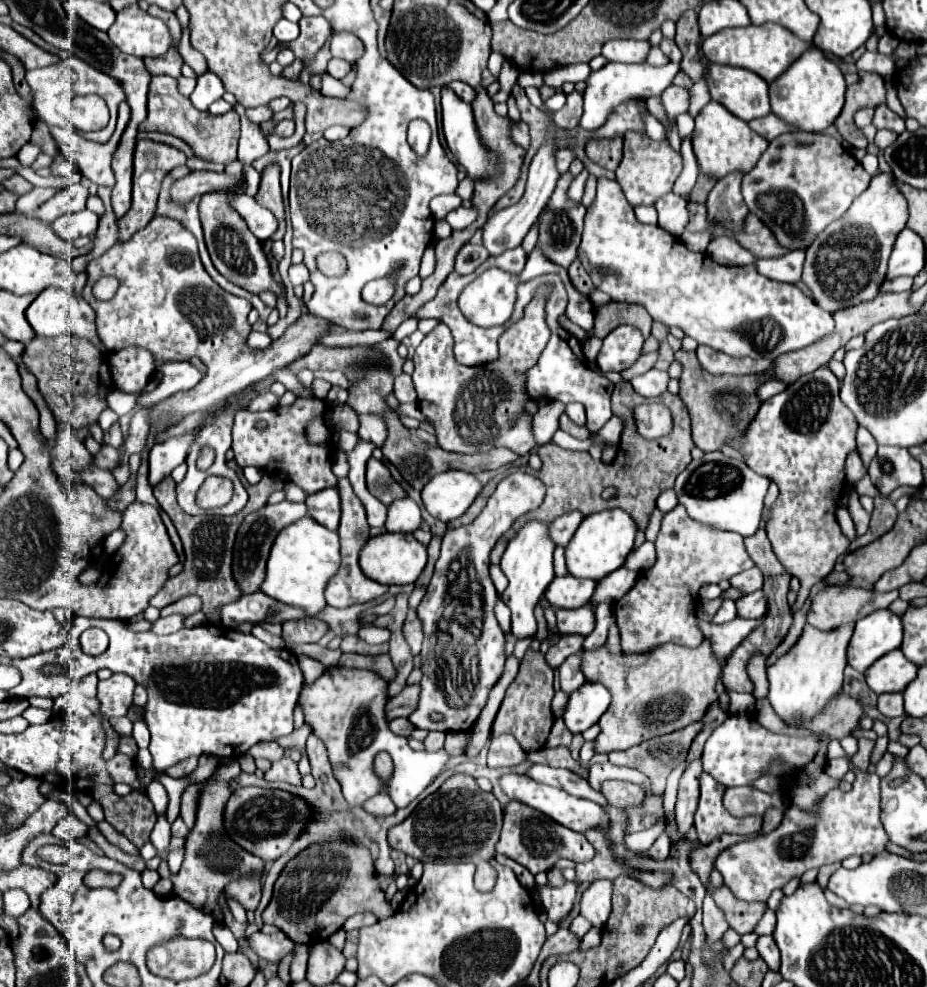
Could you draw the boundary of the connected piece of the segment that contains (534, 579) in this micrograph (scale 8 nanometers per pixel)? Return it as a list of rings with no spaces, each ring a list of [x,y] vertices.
[[[529,521],[519,533],[517,537],[513,537],[503,553],[501,559],[501,569],[509,579],[507,589],[503,591],[503,601],[505,605],[511,609],[511,633],[517,639],[523,637],[535,637],[537,631],[537,621],[533,615],[535,605],[539,603],[539,599],[543,597],[545,589],[549,587],[549,583],[553,581],[555,573],[553,573],[553,551],[555,545],[547,535],[549,525],[541,523],[541,521]]]

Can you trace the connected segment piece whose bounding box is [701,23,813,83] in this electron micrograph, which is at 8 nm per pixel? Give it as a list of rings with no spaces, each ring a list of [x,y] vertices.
[[[765,23],[765,25],[749,25],[745,29],[723,29],[707,39],[701,45],[707,61],[711,63],[721,63],[721,65],[733,65],[733,67],[743,67],[759,77],[763,77],[767,83],[777,79],[781,73],[787,71],[787,67],[793,65],[795,59],[799,59],[805,49],[811,49],[813,43],[797,39],[789,29],[777,25],[777,23]]]

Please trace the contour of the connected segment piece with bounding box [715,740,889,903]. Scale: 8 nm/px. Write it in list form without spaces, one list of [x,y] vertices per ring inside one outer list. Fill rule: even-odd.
[[[837,740],[829,743],[827,757],[846,757],[849,760],[850,768],[855,773],[853,789],[847,793],[841,789],[829,791],[821,801],[819,817],[811,817],[797,807],[789,807],[781,825],[763,835],[763,839],[755,837],[723,849],[715,859],[715,869],[723,875],[723,883],[731,889],[735,899],[747,903],[767,903],[775,889],[781,889],[793,877],[801,877],[807,869],[837,863],[851,855],[877,855],[885,849],[889,839],[879,821],[879,777],[875,773],[856,769]]]

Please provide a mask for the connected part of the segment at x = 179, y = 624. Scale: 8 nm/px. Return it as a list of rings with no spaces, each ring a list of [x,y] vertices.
[[[169,615],[169,617],[161,617],[153,623],[153,633],[157,635],[169,635],[169,633],[177,633],[179,629],[183,629],[183,621],[185,615]]]

